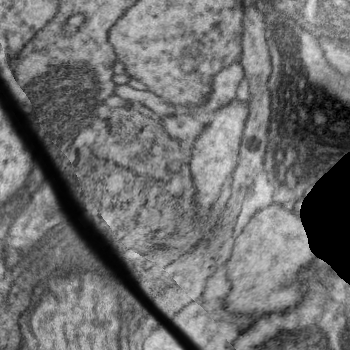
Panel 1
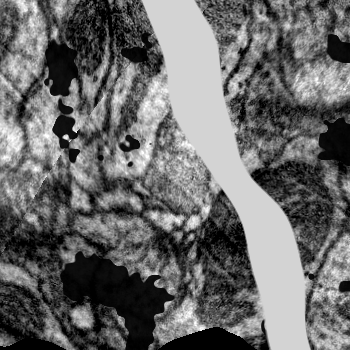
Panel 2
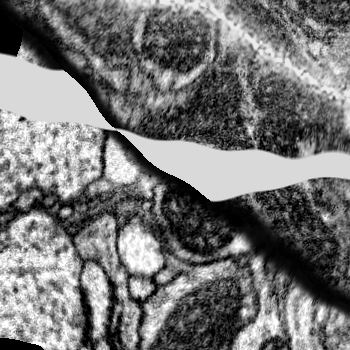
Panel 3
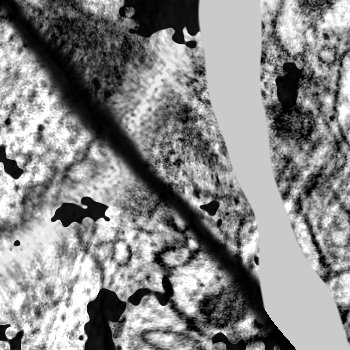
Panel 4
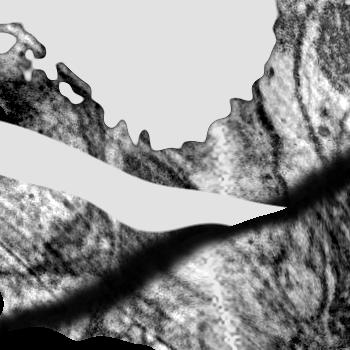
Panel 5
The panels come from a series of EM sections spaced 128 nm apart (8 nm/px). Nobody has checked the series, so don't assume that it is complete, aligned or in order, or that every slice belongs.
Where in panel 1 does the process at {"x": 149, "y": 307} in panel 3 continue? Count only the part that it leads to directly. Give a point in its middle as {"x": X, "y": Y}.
{"x": 177, "y": 39}

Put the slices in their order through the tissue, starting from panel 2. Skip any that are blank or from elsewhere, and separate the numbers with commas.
2, 5, 1, 4, 3

